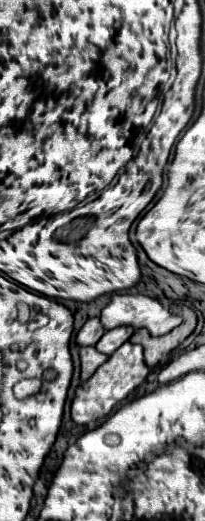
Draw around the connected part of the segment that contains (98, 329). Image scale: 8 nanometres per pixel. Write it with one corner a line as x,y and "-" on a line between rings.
90,318
86,320
86,324
78,330
76,334
76,344
78,346
96,346
96,342
102,338
104,328
100,326
98,318

